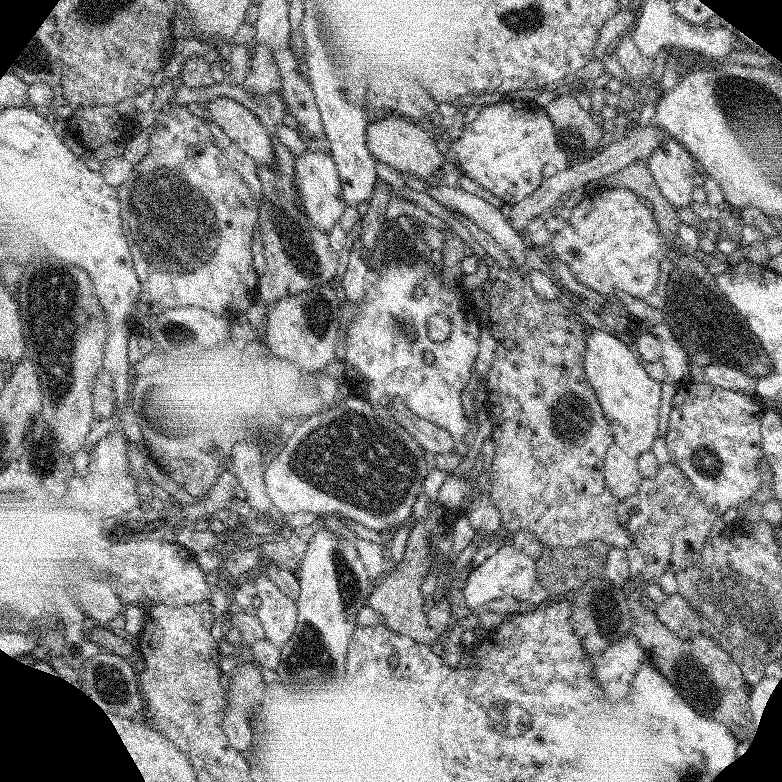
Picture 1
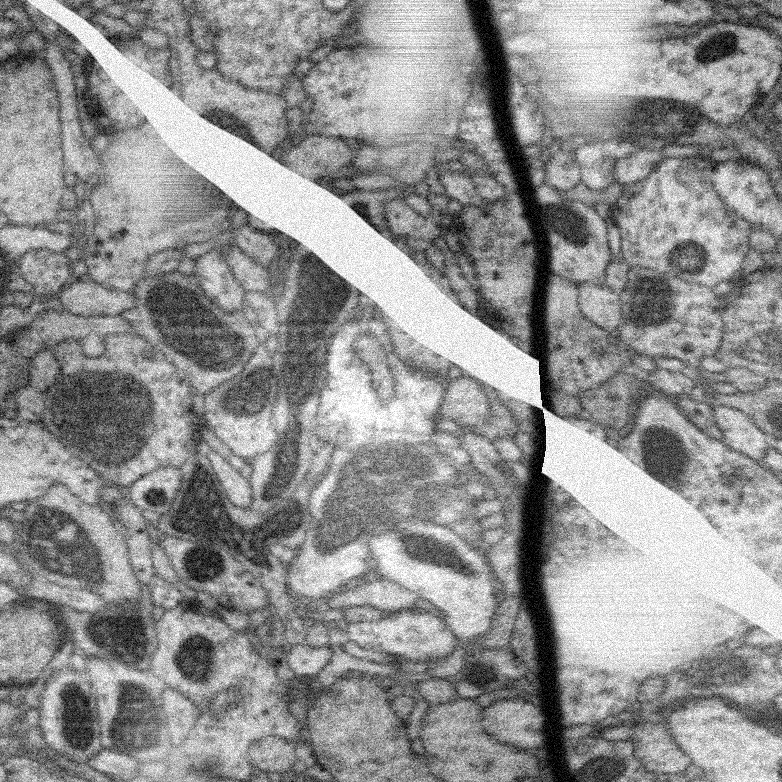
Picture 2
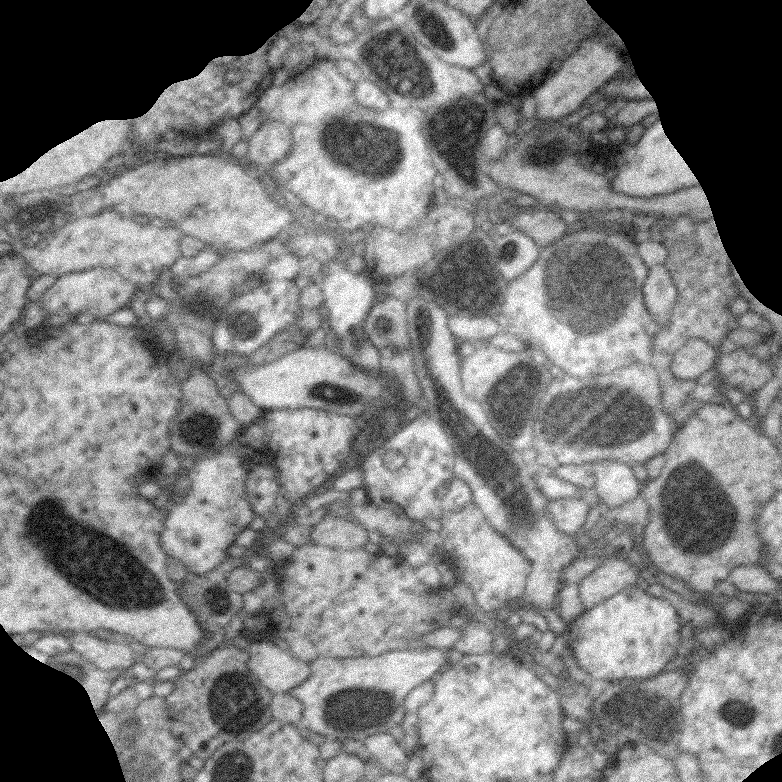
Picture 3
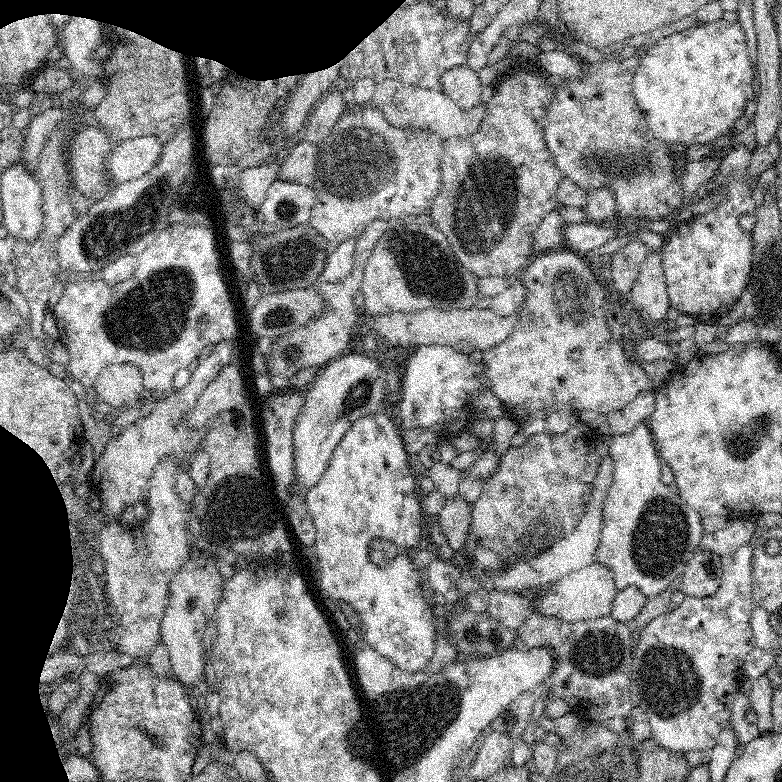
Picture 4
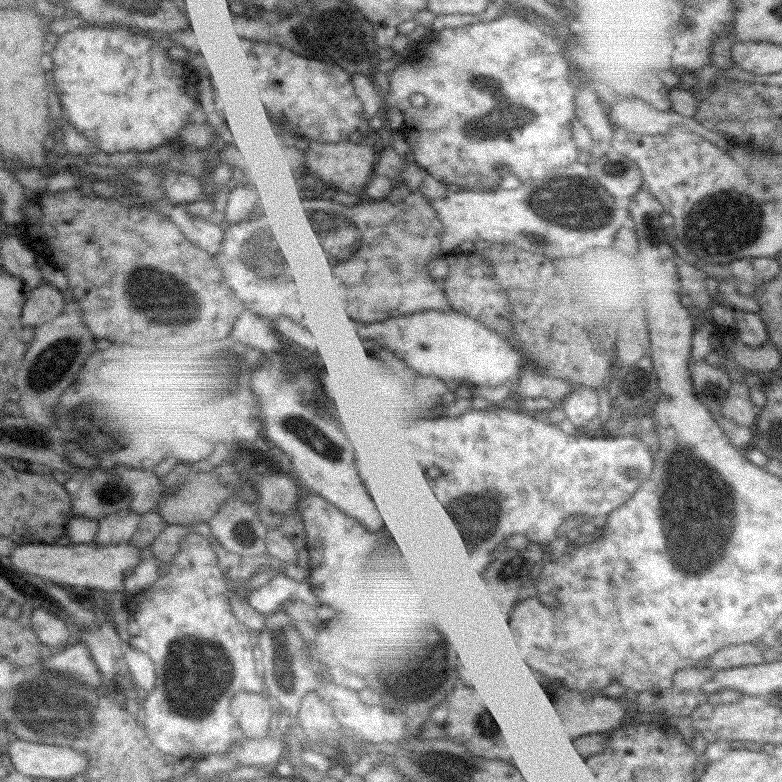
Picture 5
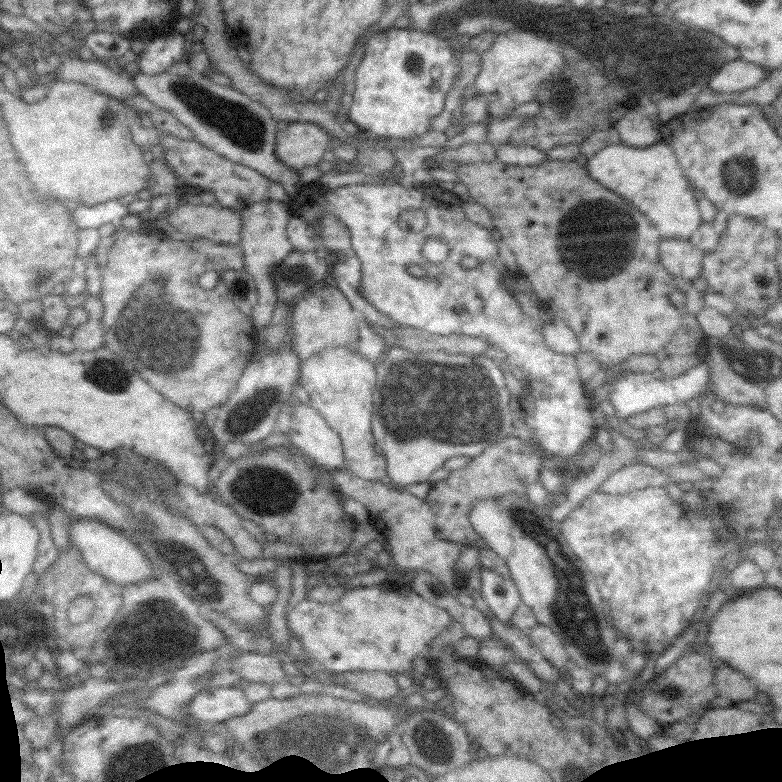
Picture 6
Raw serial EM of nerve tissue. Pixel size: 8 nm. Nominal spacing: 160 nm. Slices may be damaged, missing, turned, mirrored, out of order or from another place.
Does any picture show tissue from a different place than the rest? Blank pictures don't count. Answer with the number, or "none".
none

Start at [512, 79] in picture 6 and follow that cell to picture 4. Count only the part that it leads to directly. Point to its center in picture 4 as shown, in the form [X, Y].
[745, 436]

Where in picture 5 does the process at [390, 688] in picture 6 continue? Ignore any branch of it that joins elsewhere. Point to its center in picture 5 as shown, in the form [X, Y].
[253, 713]

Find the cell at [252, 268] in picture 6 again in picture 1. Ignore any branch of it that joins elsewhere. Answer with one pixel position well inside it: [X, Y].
[318, 184]

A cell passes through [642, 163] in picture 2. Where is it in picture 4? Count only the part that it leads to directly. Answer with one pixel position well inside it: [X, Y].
[702, 575]

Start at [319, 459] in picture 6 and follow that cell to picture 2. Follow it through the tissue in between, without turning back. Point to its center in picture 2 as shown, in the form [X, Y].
[238, 490]

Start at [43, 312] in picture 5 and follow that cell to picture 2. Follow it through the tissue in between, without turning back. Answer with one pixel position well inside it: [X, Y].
[88, 299]

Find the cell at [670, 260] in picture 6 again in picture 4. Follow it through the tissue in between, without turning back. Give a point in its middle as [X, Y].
[586, 595]

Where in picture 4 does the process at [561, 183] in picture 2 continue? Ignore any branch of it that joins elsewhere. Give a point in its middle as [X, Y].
[726, 542]

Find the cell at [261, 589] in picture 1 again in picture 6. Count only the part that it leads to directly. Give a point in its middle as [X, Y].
[501, 593]

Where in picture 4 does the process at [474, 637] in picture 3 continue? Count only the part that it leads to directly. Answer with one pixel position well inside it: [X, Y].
[638, 411]

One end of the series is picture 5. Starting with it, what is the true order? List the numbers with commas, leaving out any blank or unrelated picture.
5, 4, 3, 2, 1, 6

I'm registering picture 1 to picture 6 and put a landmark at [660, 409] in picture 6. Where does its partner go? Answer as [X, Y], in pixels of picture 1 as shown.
[502, 606]

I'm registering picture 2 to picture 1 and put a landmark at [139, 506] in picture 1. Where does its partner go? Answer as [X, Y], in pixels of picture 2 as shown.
[236, 653]

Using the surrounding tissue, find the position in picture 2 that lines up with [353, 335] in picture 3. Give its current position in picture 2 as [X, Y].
[324, 552]

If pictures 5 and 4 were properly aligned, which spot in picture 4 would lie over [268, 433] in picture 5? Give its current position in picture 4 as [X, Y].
[378, 319]

